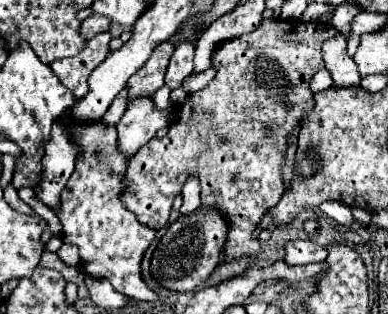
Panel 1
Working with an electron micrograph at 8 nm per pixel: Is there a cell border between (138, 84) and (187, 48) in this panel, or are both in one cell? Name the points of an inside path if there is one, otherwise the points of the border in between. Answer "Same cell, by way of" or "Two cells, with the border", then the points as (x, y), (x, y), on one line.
Two cells, with the border (165, 85), (165, 73), (176, 46)

